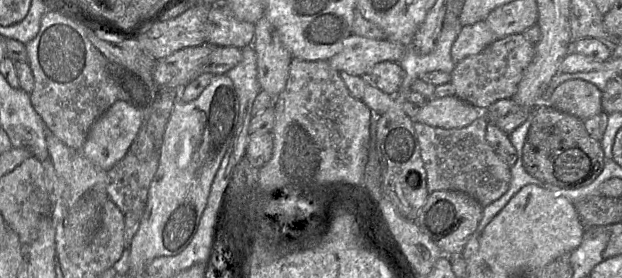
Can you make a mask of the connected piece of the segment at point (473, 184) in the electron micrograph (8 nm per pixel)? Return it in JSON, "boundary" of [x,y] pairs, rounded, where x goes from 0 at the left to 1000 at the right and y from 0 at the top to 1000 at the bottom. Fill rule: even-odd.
{"boundary":[[[777,403],[744,460],[714,464],[666,439],[690,698],[706,683],[738,687],[760,709],[780,745],[815,691],[822,655],[822,608],[785,518],[783,446]]]}

